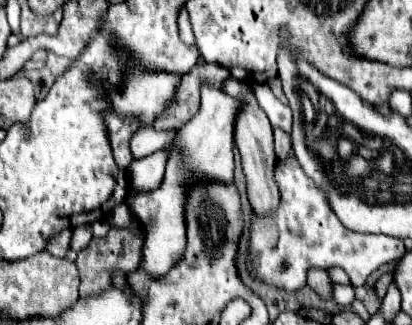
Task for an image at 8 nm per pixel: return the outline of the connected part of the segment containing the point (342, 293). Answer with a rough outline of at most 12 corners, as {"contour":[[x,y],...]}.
{"contour":[[333,284],[331,296],[337,304],[349,306],[355,298],[353,286]]}

